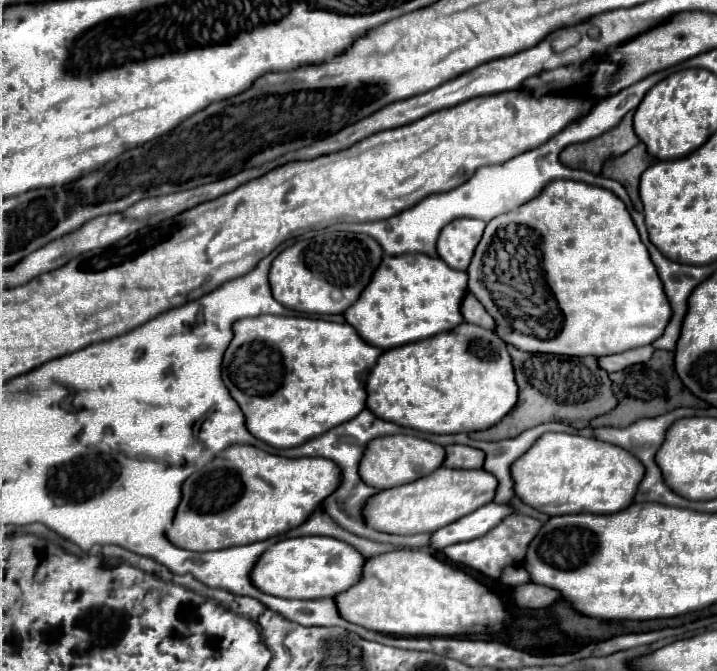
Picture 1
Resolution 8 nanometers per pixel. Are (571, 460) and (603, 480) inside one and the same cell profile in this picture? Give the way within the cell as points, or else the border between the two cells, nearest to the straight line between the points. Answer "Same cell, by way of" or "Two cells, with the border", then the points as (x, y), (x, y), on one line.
Same cell, by way of (584, 473)

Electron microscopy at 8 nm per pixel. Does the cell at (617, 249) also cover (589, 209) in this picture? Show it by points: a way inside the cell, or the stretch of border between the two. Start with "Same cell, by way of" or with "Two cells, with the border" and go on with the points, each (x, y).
Same cell, by way of (616, 250), (593, 244), (581, 220)

